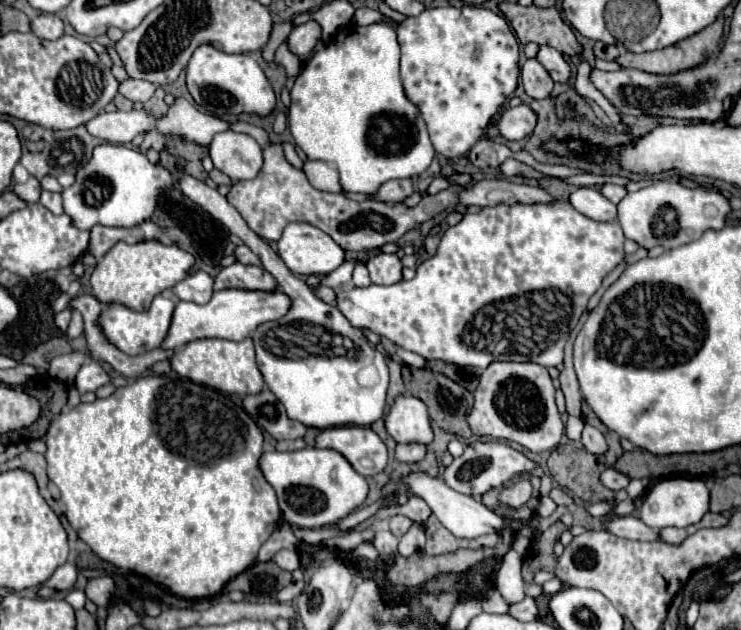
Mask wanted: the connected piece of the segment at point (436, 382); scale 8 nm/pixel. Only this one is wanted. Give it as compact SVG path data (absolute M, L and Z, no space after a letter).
M403 364L403 382L405 382L405 390L411 396L417 396L427 408L431 418L447 432L457 434L461 438L471 438L473 432L469 432L469 422L467 422L467 414L469 408L473 408L473 394L469 390L465 390L463 386L459 386L457 382L449 380L443 374L431 372L427 368L409 368Z

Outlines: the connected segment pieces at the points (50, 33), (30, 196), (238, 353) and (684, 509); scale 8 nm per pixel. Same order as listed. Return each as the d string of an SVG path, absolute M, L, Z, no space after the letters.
M39 14L31 20L31 32L39 38L57 40L63 34L63 20L57 14Z
M29 178L25 184L17 184L15 186L15 194L25 200L25 202L39 202L39 196L41 196L41 184L37 178Z
M203 338L203 340L189 342L173 354L171 368L183 378L189 378L197 384L211 386L211 388L227 392L227 394L239 394L239 396L257 394L265 386L263 376L255 362L255 350L253 350L251 338L245 338L241 342L217 340L217 338Z
M667 478L667 480L659 480L645 496L645 500L641 502L639 508L639 518L651 526L651 528L667 528L667 526L675 526L675 528L685 528L689 524L697 524L707 512L709 512L710 496L709 488L703 480L697 478Z

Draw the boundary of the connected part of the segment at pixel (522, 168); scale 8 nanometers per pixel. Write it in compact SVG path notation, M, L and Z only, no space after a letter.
M513 158L507 159L500 166L500 170L502 175L504 173L504 177L507 178L523 176L524 178L541 179L545 176L543 173Z

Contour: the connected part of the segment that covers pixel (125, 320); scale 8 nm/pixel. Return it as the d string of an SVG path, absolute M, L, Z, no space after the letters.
M159 294L159 296L155 296L155 300L151 302L151 308L147 312L135 312L121 304L109 304L103 308L99 322L101 322L103 334L107 336L107 340L111 344L115 344L119 350L123 350L129 356L139 356L143 352L155 350L163 344L163 340L169 332L173 310L175 310L175 302Z

